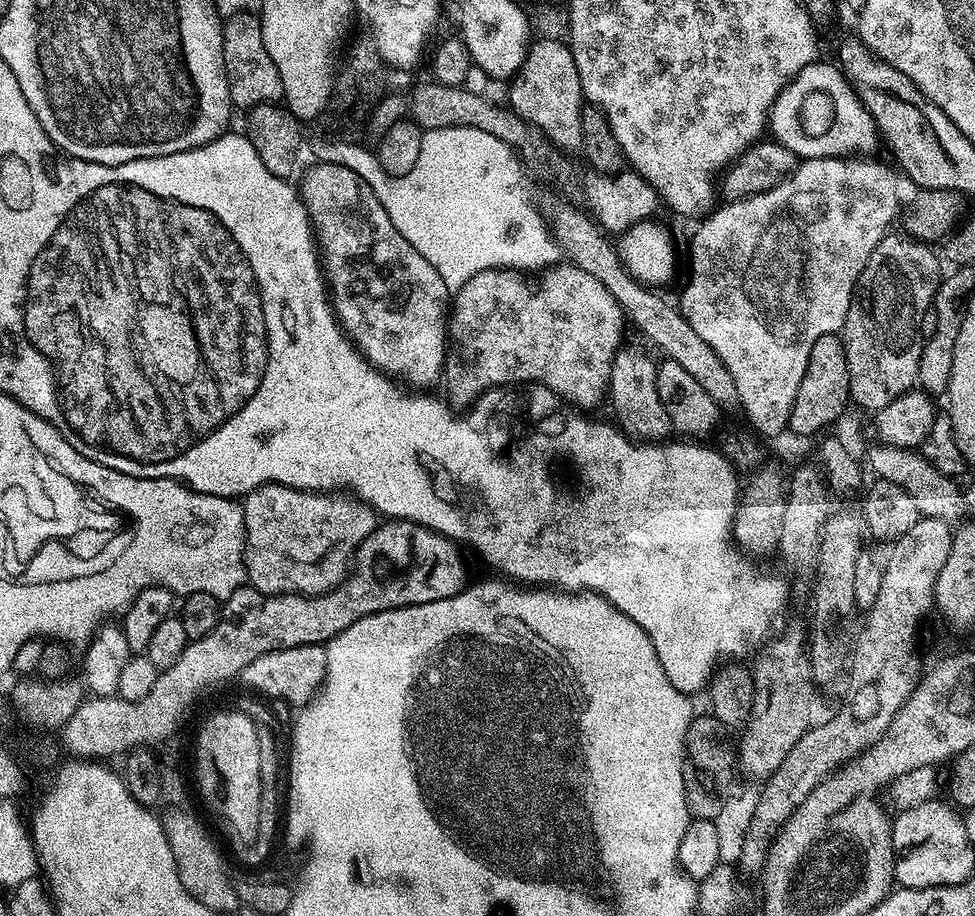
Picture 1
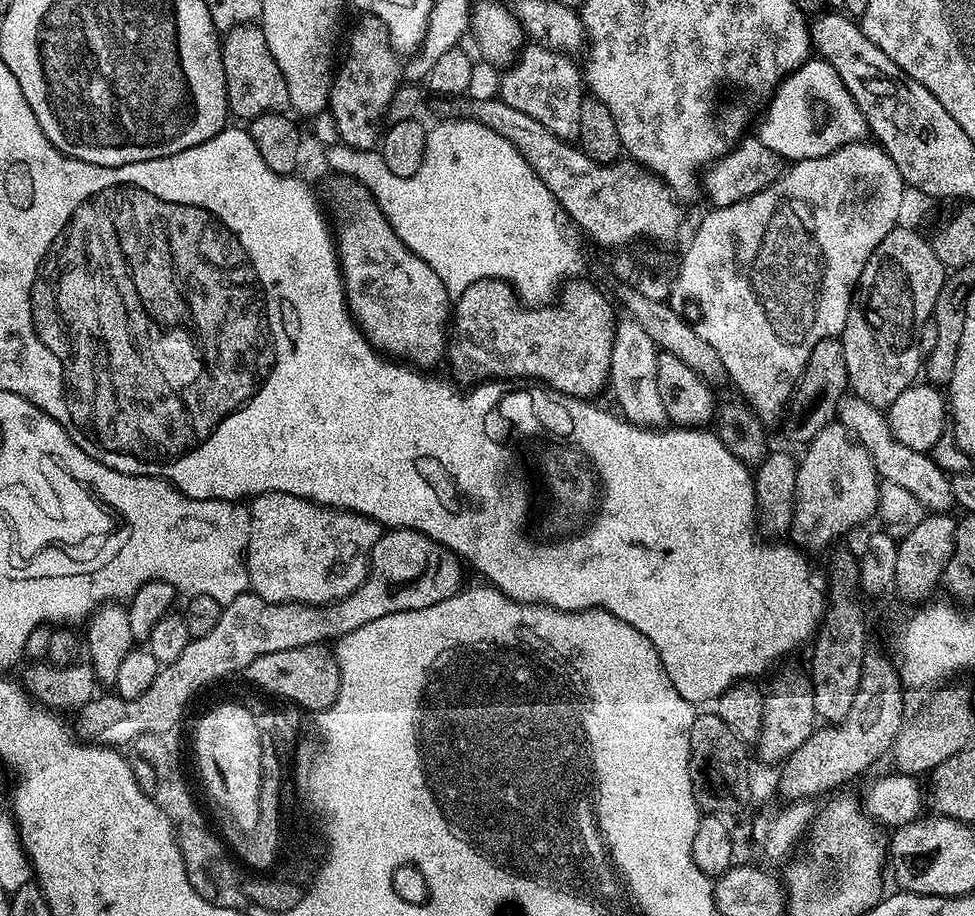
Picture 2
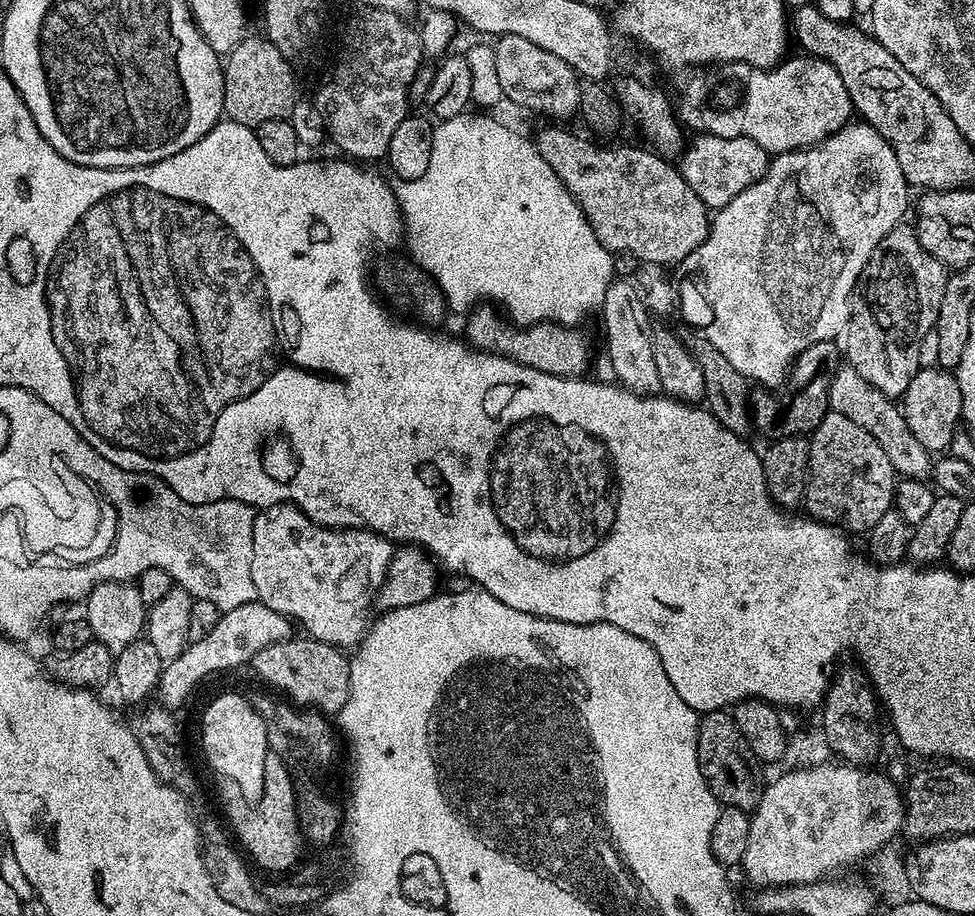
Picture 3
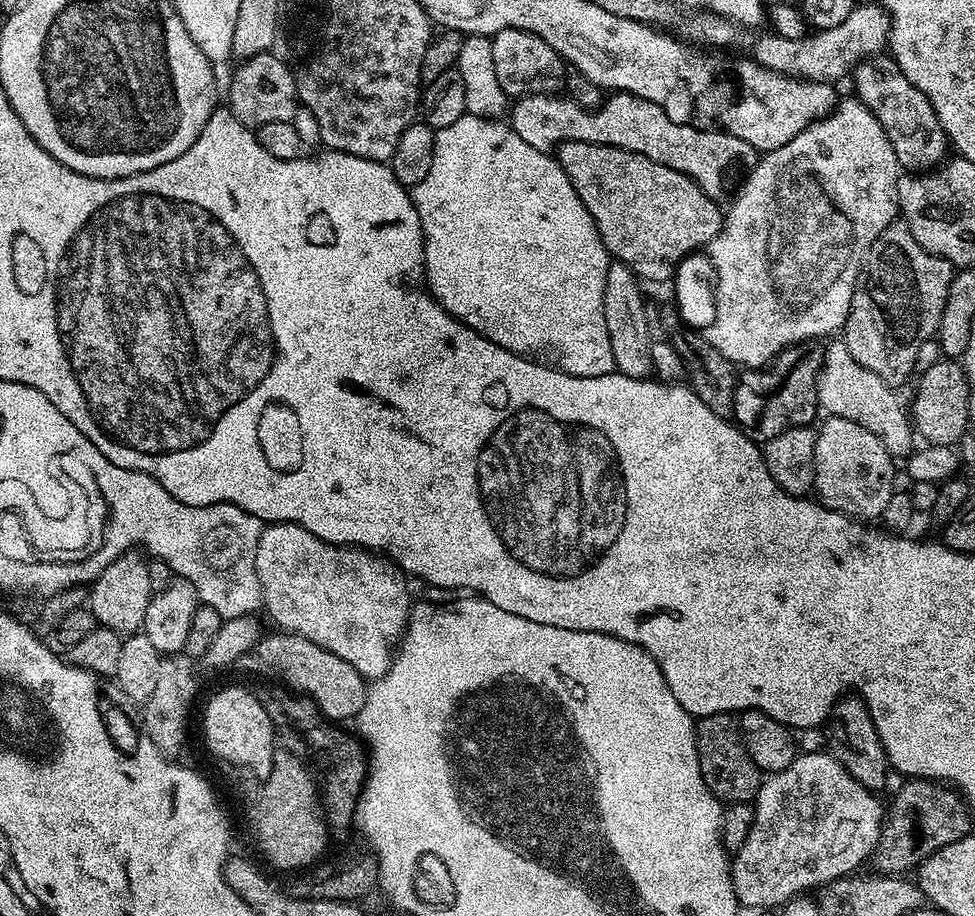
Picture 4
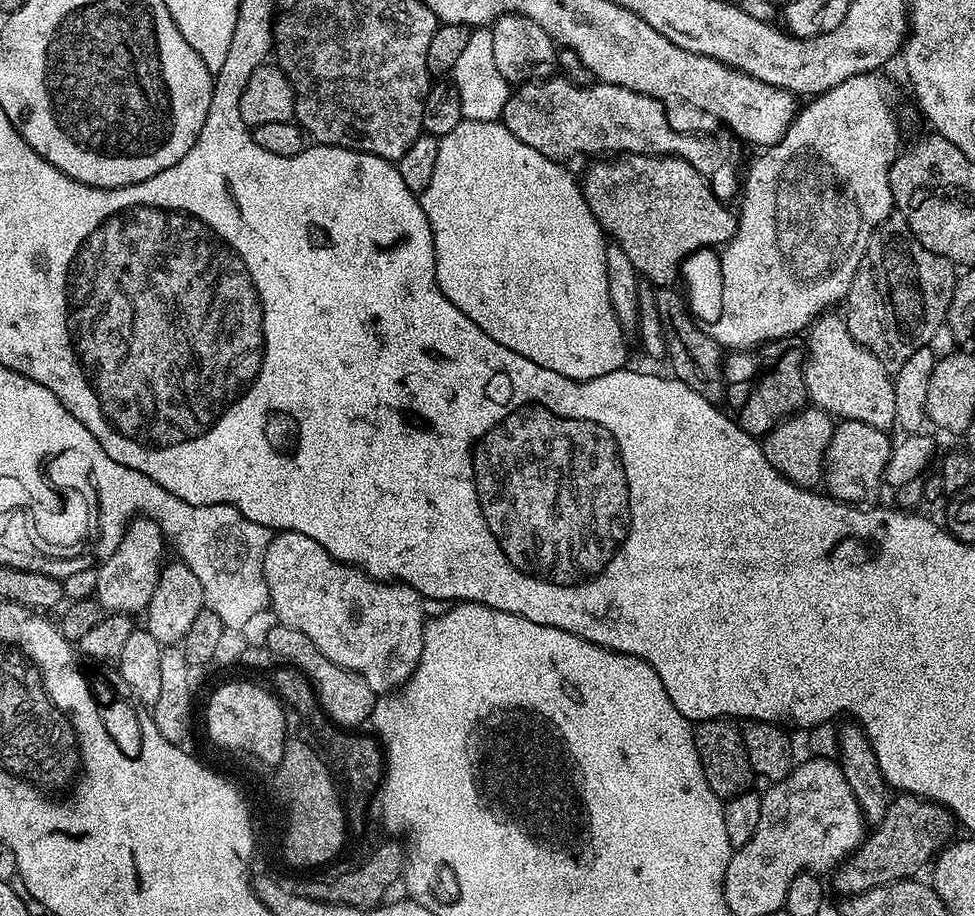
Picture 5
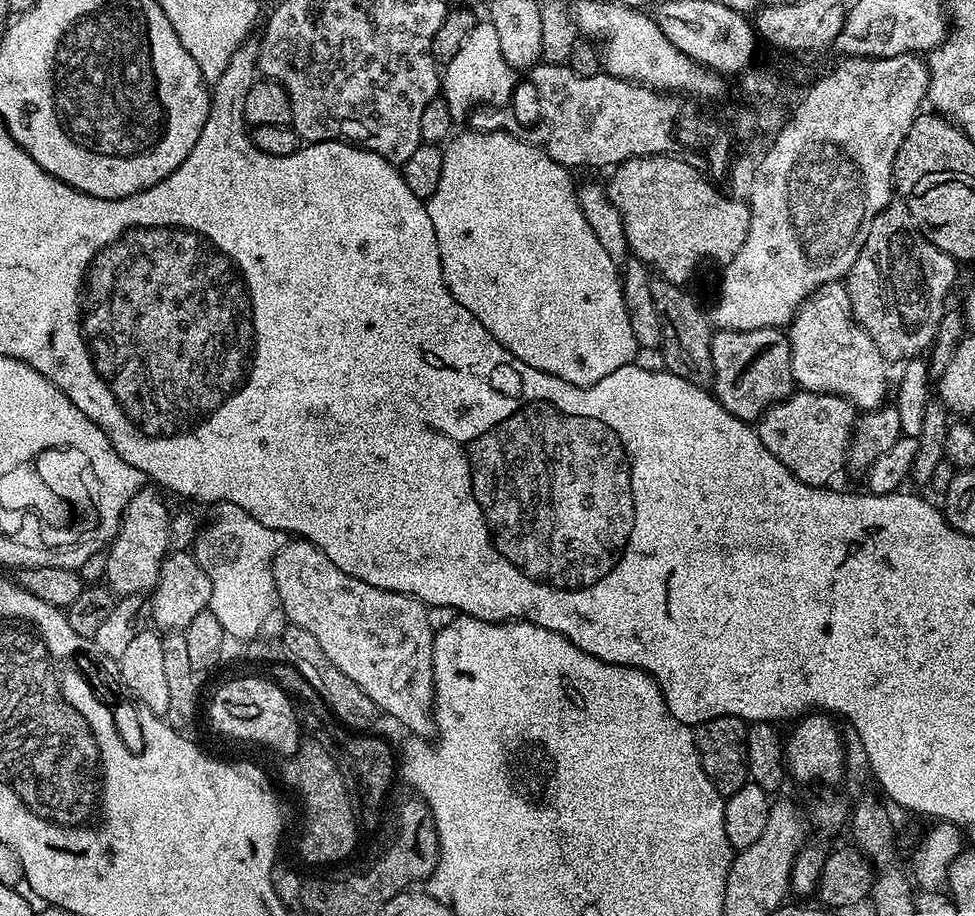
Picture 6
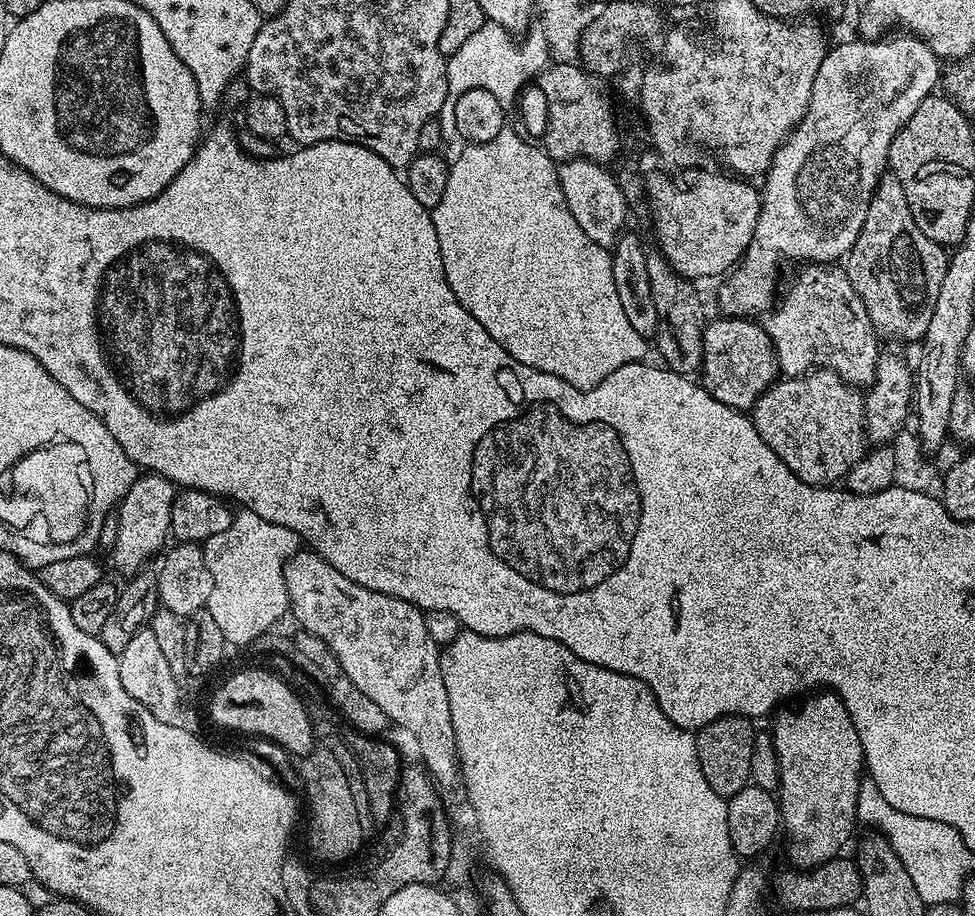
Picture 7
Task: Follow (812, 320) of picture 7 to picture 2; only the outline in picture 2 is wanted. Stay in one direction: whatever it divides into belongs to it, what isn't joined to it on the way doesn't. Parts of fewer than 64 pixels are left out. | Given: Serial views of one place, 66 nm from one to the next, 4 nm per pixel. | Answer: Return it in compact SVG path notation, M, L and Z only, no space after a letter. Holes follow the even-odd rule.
M845 394L840 400L838 420L848 427L848 431L853 433L868 451L876 466L876 474L883 483L894 483L910 491L929 513L947 513L950 506L953 507L949 473L944 472L929 453L910 450L910 446L898 442L881 409L853 394Z

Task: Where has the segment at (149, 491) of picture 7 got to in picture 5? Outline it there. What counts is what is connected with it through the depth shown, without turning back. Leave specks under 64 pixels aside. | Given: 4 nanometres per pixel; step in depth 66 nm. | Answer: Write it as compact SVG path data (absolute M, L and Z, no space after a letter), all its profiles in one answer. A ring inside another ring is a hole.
M139 515L128 525L114 554L110 554L110 558L106 558L94 572L94 599L103 606L105 613L137 614L147 609L150 598L154 598L154 586L158 586L162 561L165 559L164 548L166 552L164 531L149 516Z

